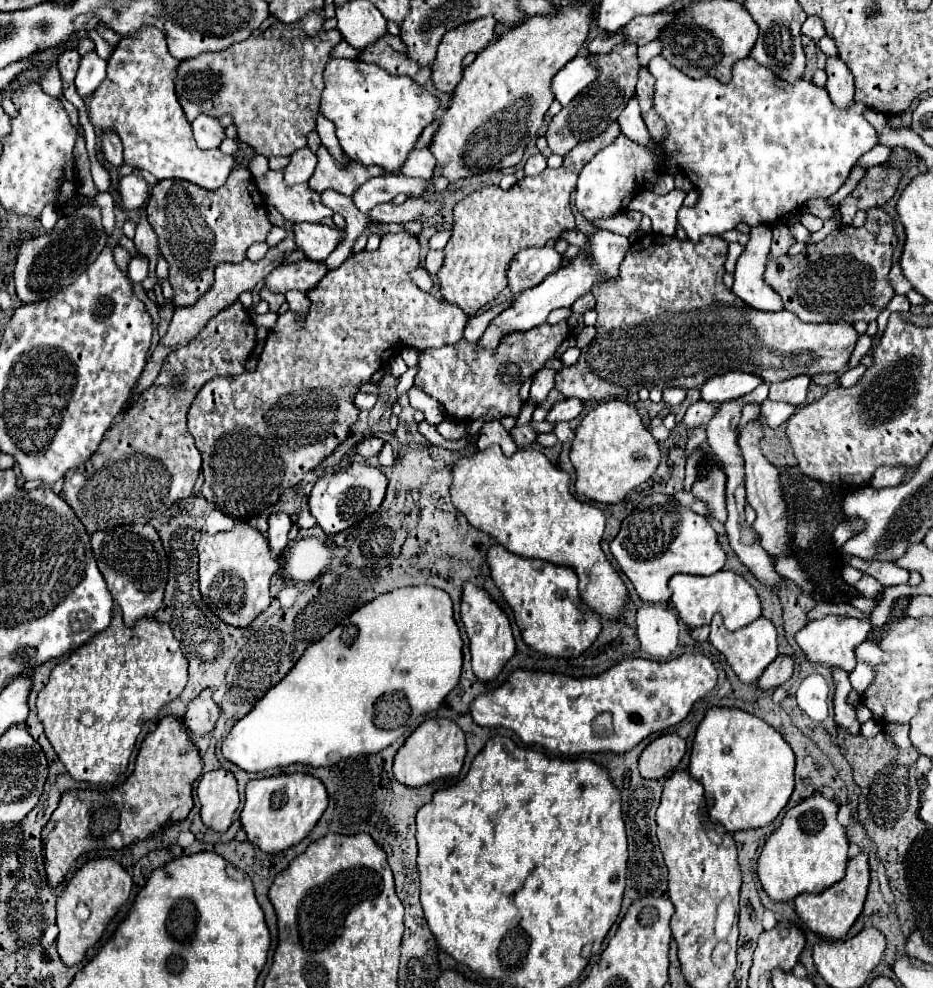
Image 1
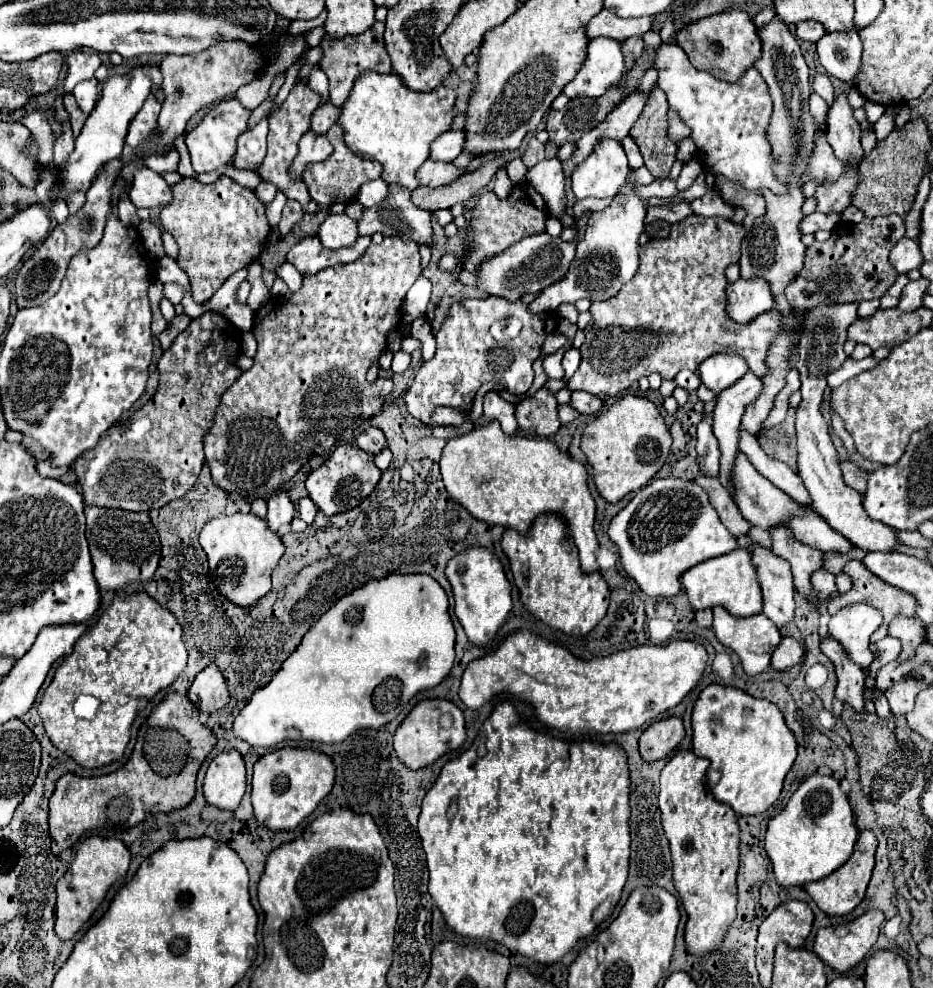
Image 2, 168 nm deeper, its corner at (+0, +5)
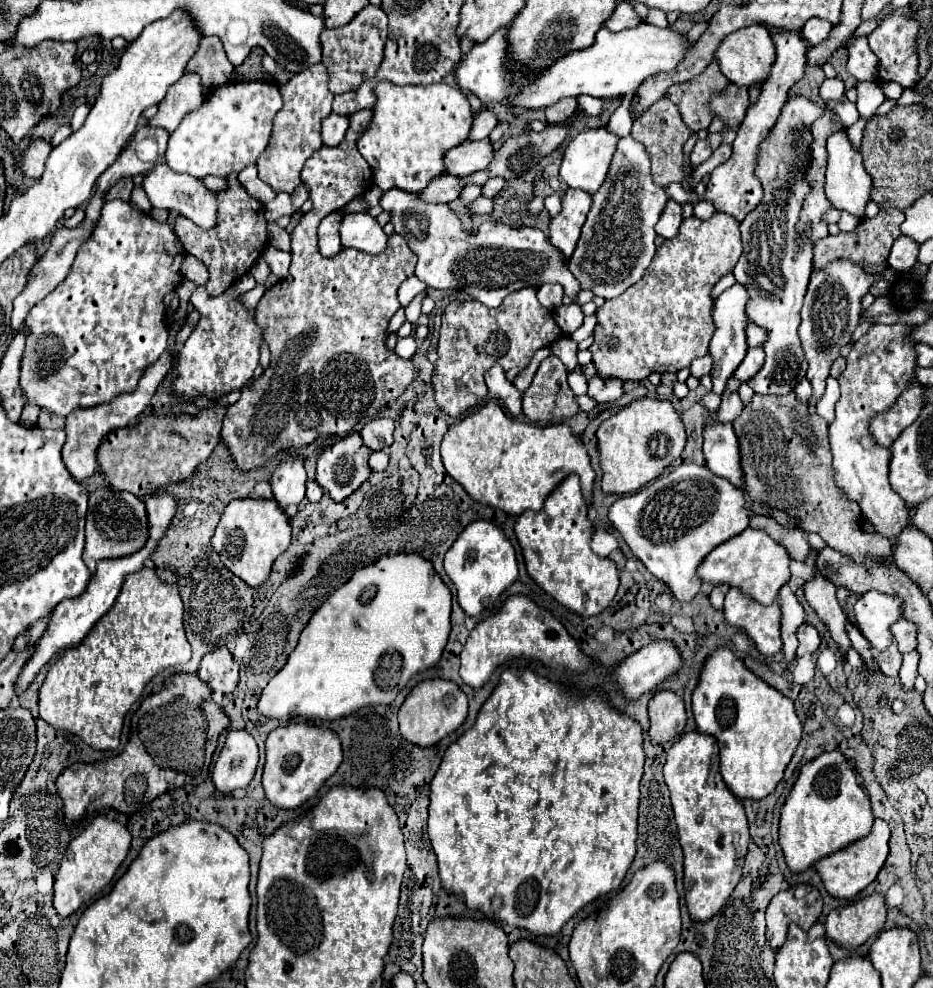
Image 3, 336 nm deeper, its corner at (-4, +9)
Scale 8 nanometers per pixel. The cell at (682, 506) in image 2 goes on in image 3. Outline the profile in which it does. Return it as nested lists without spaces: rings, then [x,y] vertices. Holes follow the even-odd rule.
[[[679,465],[677,469],[663,473],[659,479],[645,485],[639,493],[617,499],[609,511],[609,519],[627,541],[633,555],[639,557],[657,579],[667,583],[675,599],[691,601],[703,585],[697,575],[697,567],[703,563],[709,551],[749,527],[749,509],[745,493],[739,487],[733,487],[733,483],[727,479],[711,473],[705,465]]]

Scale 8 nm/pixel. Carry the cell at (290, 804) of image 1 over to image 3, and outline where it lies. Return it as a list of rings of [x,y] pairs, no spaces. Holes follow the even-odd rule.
[[[289,723],[273,729],[267,737],[267,763],[263,771],[263,787],[267,799],[283,809],[295,809],[309,797],[317,793],[317,789],[337,771],[343,759],[339,737],[321,725]]]

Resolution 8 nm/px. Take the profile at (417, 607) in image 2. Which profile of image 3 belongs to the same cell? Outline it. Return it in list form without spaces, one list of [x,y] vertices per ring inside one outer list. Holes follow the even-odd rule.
[[[393,555],[393,557],[381,557],[377,563],[371,563],[367,567],[361,567],[359,571],[355,571],[355,575],[343,585],[339,587],[339,591],[335,591],[321,607],[319,611],[311,617],[311,621],[307,623],[307,627],[303,629],[303,635],[299,637],[299,643],[295,647],[295,651],[289,655],[289,661],[285,663],[285,667],[269,681],[269,685],[263,689],[261,697],[259,697],[259,713],[263,713],[265,717],[277,717],[277,719],[291,719],[291,717],[305,717],[305,719],[339,719],[343,715],[351,715],[353,711],[367,707],[367,705],[379,705],[379,703],[391,703],[397,693],[405,687],[405,683],[419,671],[429,669],[433,665],[437,665],[437,661],[441,659],[441,653],[447,645],[449,639],[449,631],[451,631],[451,623],[449,623],[449,615],[451,615],[451,591],[449,587],[441,581],[439,573],[433,569],[433,563],[423,559],[421,555]]]

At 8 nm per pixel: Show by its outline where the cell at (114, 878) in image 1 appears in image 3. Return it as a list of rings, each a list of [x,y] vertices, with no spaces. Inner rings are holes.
[[[97,815],[91,825],[77,835],[61,859],[59,871],[55,875],[53,885],[53,907],[61,917],[69,917],[75,913],[85,901],[89,901],[95,893],[99,893],[115,875],[119,865],[129,853],[131,833],[119,821],[107,819],[107,815]]]

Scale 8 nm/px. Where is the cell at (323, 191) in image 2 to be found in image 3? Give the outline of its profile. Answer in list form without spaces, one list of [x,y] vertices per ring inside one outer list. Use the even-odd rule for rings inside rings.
[[[361,109],[361,111],[353,113],[349,119],[351,119],[351,127],[349,127],[347,135],[343,137],[343,143],[339,143],[337,147],[327,147],[327,145],[323,145],[319,151],[315,151],[315,155],[311,155],[311,157],[307,159],[307,163],[305,163],[305,167],[303,167],[303,171],[301,171],[301,179],[303,179],[303,181],[307,183],[307,187],[309,187],[309,195],[311,195],[311,201],[313,201],[313,209],[311,209],[309,213],[303,213],[301,221],[297,223],[297,227],[295,227],[293,233],[291,233],[291,257],[293,257],[293,259],[291,259],[291,271],[289,271],[289,273],[291,273],[293,281],[291,281],[291,283],[277,283],[277,285],[273,285],[271,289],[265,291],[265,295],[261,297],[261,301],[259,301],[259,305],[257,305],[257,321],[259,321],[259,325],[265,329],[263,333],[265,333],[265,341],[267,341],[267,345],[269,345],[269,349],[271,349],[271,365],[263,371],[263,375],[261,375],[257,381],[245,385],[245,387],[241,389],[241,399],[239,399],[237,403],[233,403],[233,405],[227,407],[227,413],[225,413],[225,419],[223,419],[223,429],[221,429],[223,441],[227,443],[227,447],[229,447],[231,455],[233,455],[233,459],[235,459],[237,467],[243,469],[243,471],[261,467],[261,465],[263,465],[267,459],[271,459],[273,455],[279,455],[279,453],[285,453],[285,451],[297,453],[297,451],[301,451],[305,445],[313,443],[319,435],[339,435],[339,437],[349,435],[359,423],[373,419],[381,407],[385,407],[389,401],[397,399],[397,397],[407,389],[407,385],[417,377],[417,365],[411,363],[411,361],[405,361],[405,359],[401,359],[399,355],[395,355],[393,351],[389,351],[389,349],[387,349],[387,343],[385,343],[385,339],[387,339],[387,337],[385,337],[387,325],[389,325],[391,317],[397,313],[397,309],[401,307],[399,301],[397,301],[397,289],[399,289],[399,285],[401,285],[407,277],[413,275],[413,269],[415,269],[415,263],[417,263],[417,255],[407,247],[407,243],[401,239],[401,235],[393,233],[393,235],[389,237],[387,249],[385,249],[381,255],[369,255],[369,253],[365,253],[365,251],[347,249],[347,247],[341,249],[339,255],[335,255],[335,257],[331,257],[331,259],[319,255],[319,247],[317,247],[317,227],[319,227],[321,219],[323,219],[325,215],[329,215],[331,211],[341,209],[343,205],[347,205],[347,203],[353,201],[355,197],[361,197],[361,195],[367,191],[365,171],[371,171],[371,167],[369,167],[369,163],[359,155],[359,151],[357,151],[357,147],[355,147],[355,139],[359,139],[359,131],[363,131],[363,127],[367,127],[367,119],[371,119],[371,109]]]

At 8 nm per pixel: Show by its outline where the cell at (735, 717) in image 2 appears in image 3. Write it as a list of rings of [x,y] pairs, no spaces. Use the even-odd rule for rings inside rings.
[[[717,647],[707,655],[699,673],[699,683],[693,689],[693,715],[697,721],[697,731],[717,739],[721,749],[723,781],[739,799],[763,799],[775,791],[777,783],[783,779],[783,771],[791,761],[791,755],[801,741],[801,721],[791,699],[751,673],[729,647]]]

